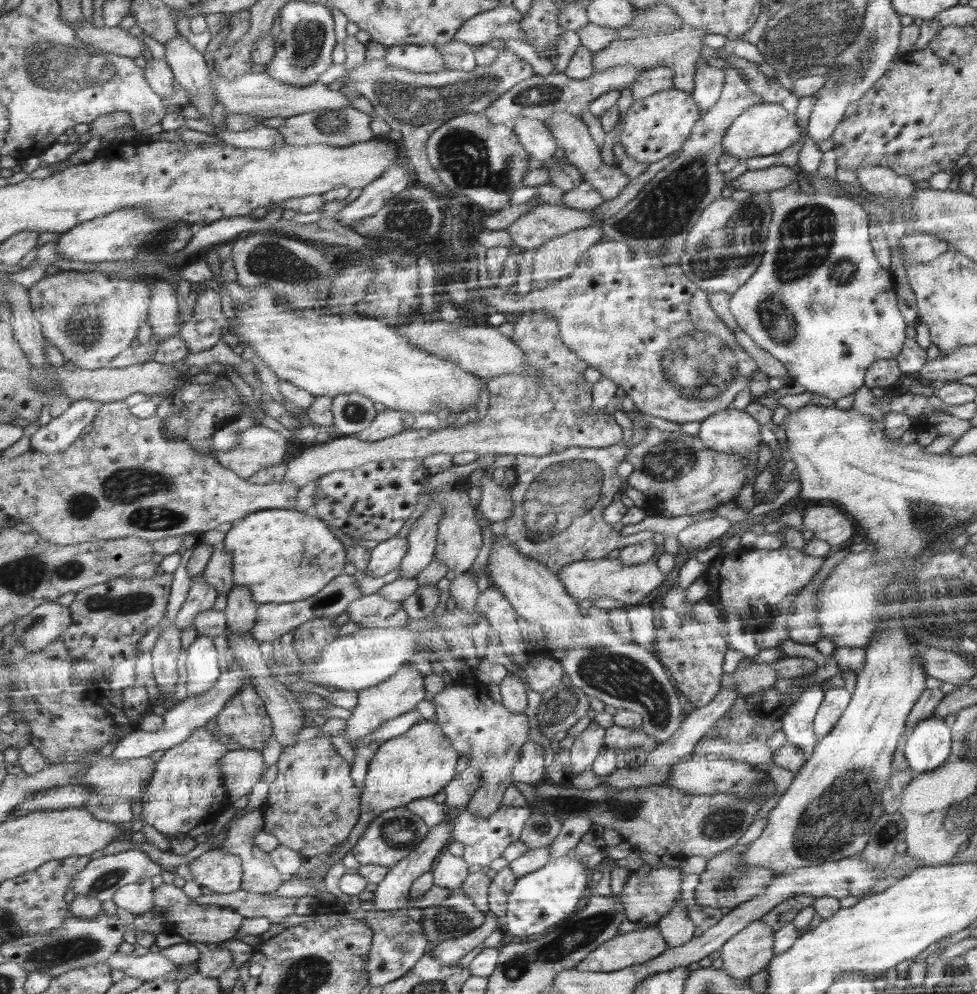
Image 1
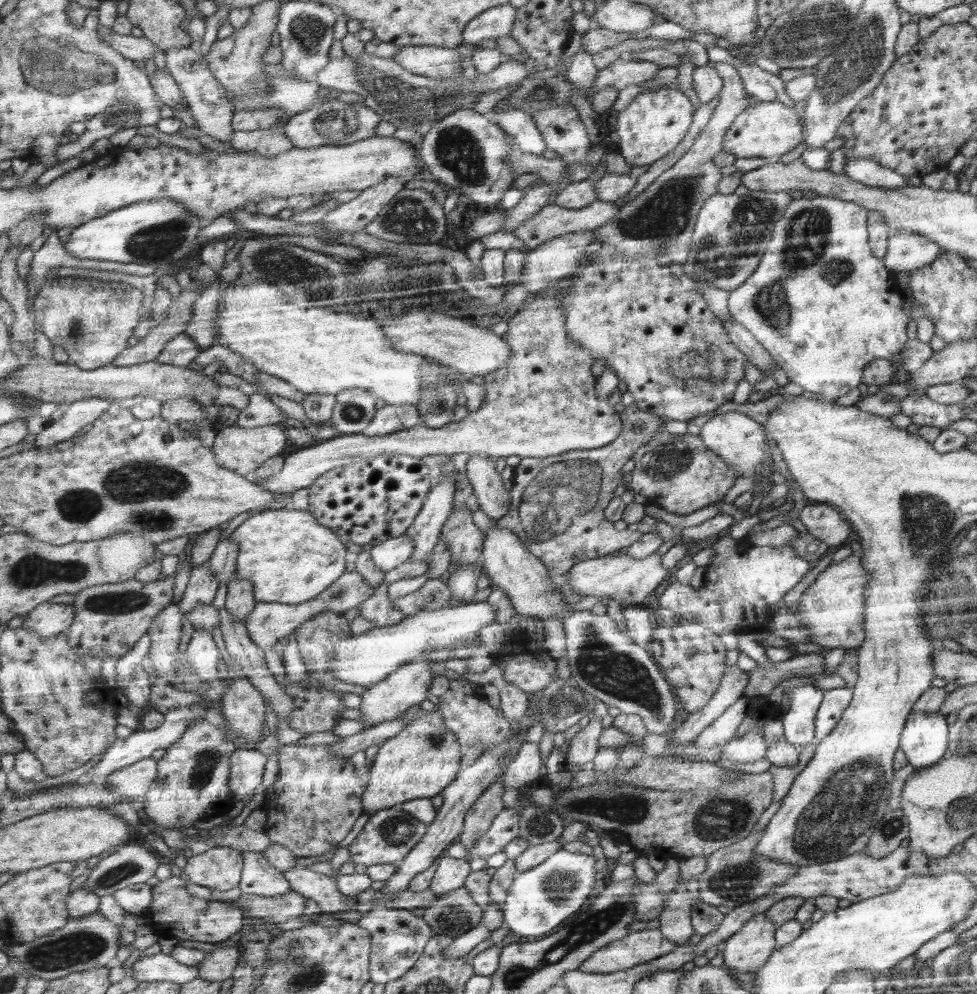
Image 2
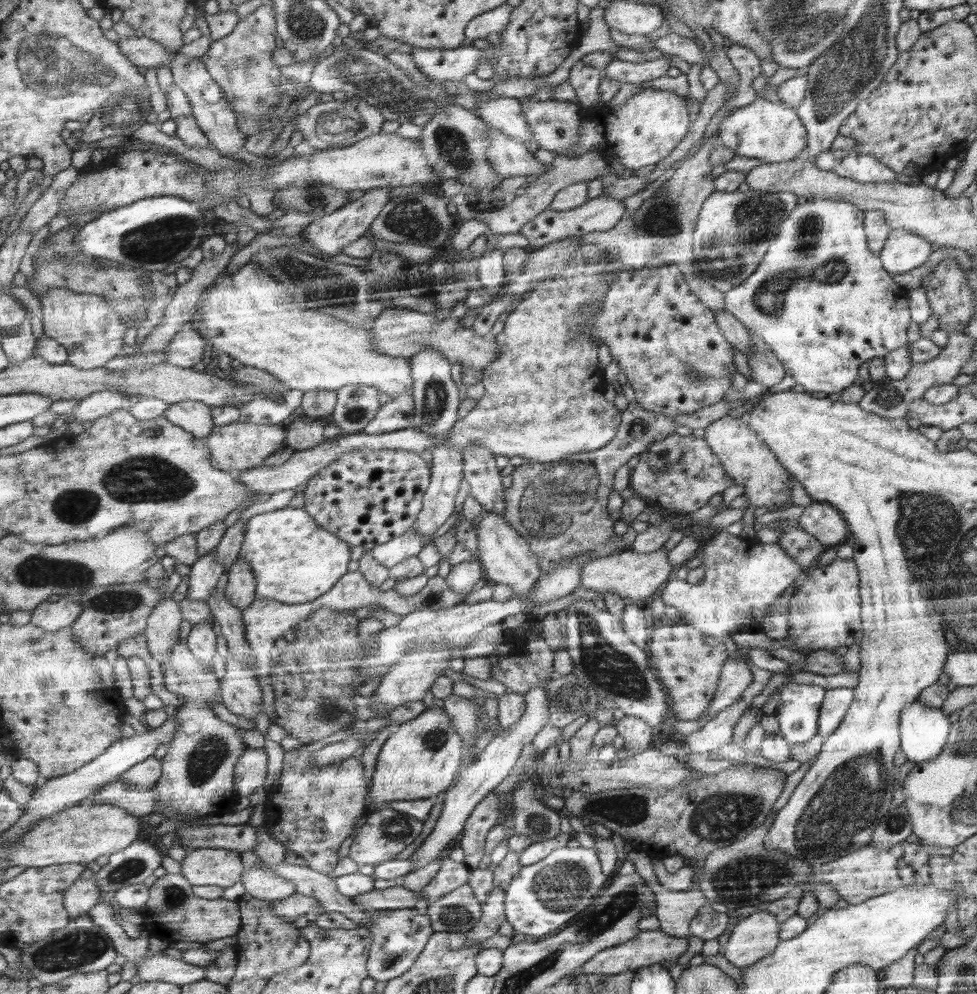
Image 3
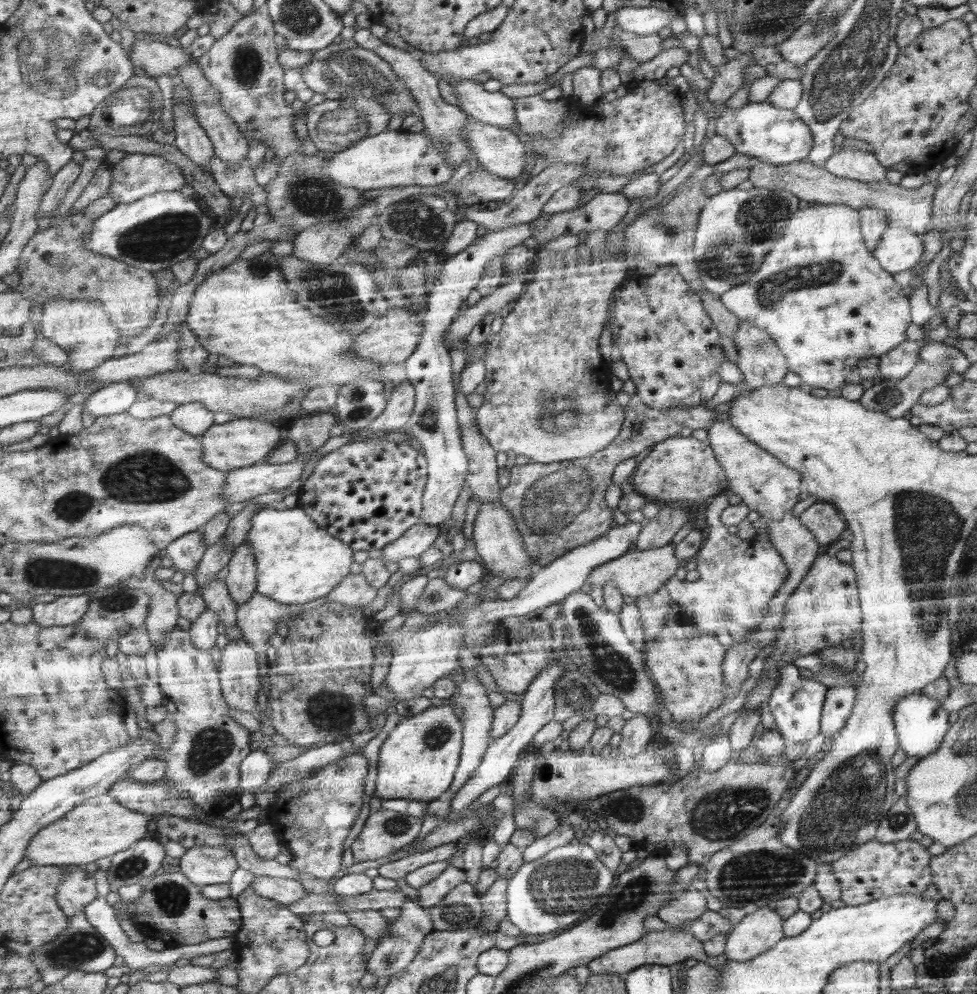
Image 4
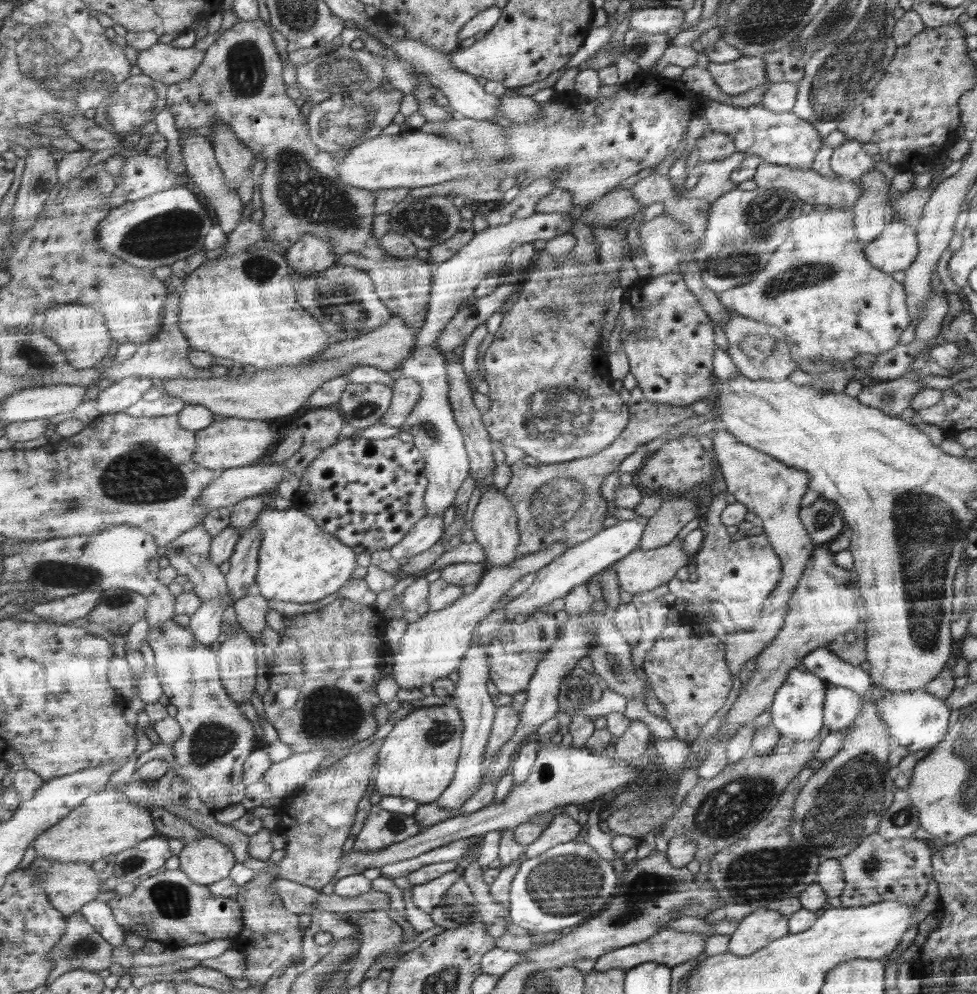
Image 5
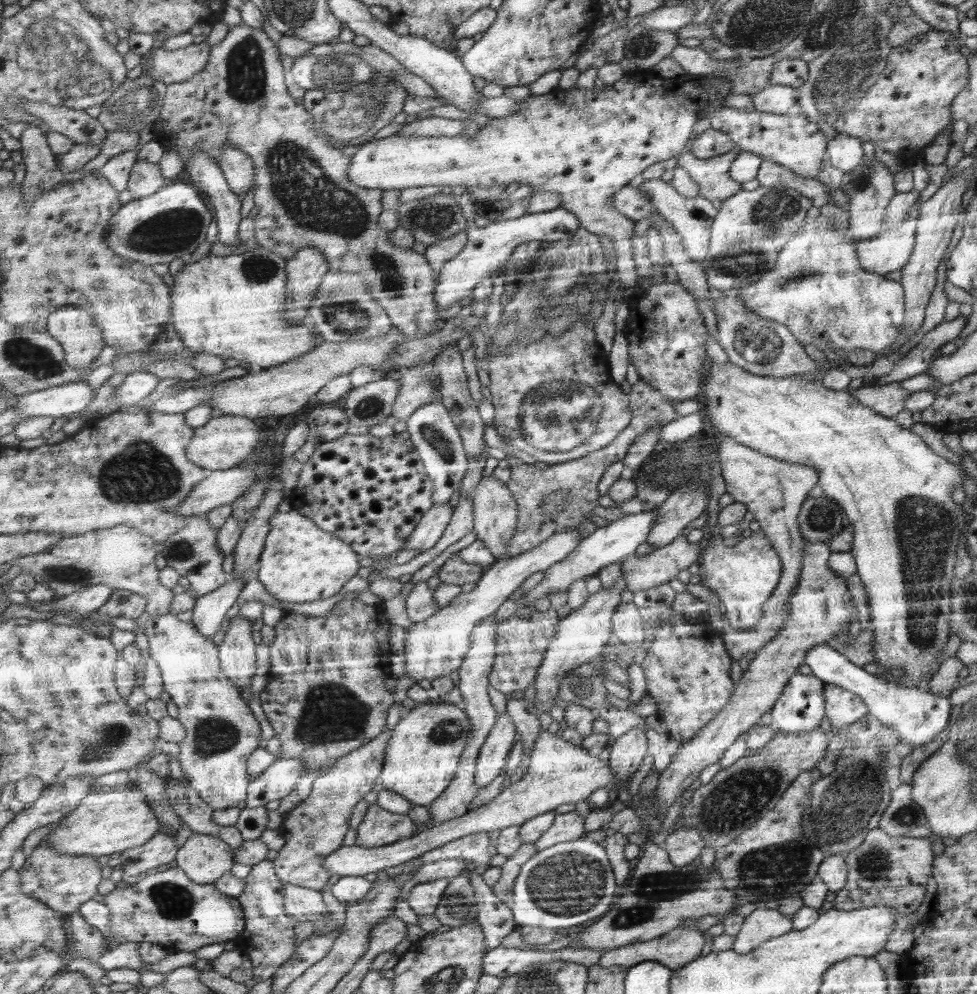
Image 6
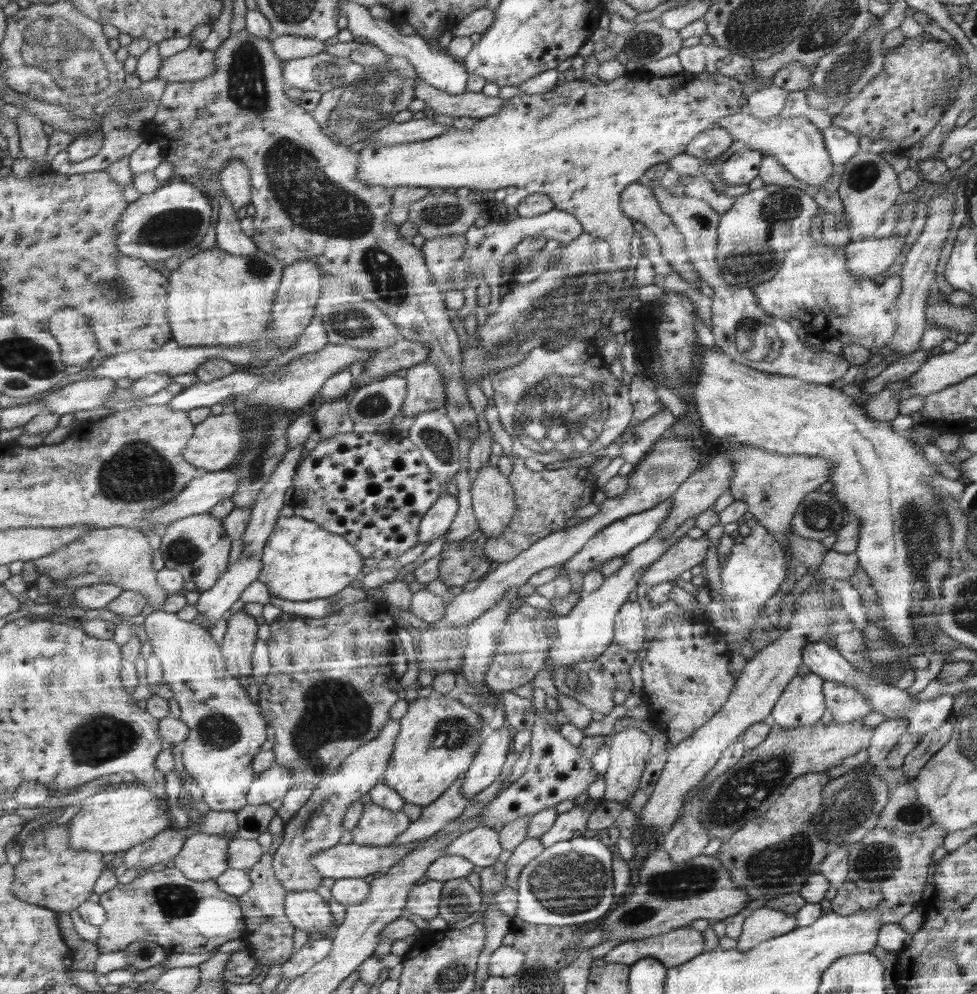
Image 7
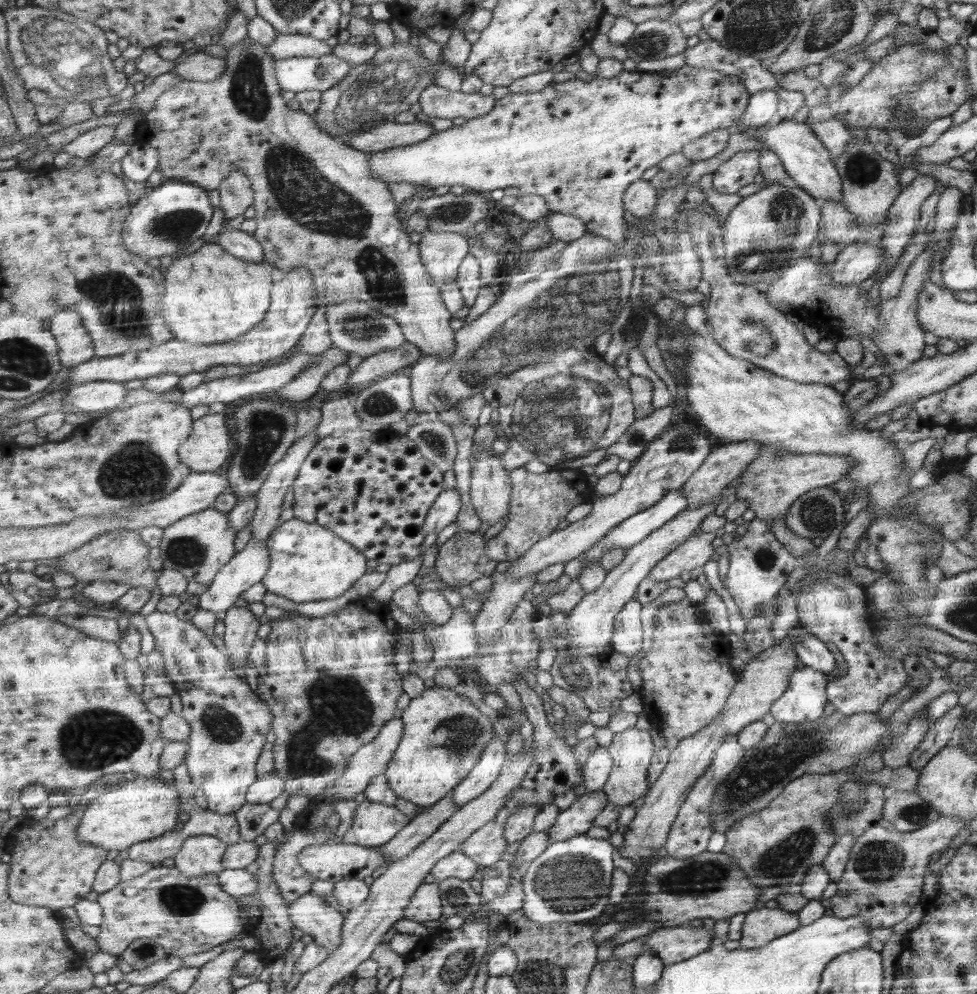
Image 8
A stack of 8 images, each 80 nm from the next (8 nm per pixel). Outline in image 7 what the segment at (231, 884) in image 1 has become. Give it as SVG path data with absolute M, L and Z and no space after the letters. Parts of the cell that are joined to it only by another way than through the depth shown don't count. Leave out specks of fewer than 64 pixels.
M214 834L190 836L173 859L175 867L194 881L216 880L229 869L229 842Z

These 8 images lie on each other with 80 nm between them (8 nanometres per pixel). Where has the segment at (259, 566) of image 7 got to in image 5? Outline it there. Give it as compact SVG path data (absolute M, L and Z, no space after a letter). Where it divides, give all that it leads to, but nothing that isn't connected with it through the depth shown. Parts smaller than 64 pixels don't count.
M229 594L224 602L220 598L212 600L212 602L203 601L202 606L190 615L188 627L200 644L210 646L218 638L222 612L232 602L234 602L234 598Z

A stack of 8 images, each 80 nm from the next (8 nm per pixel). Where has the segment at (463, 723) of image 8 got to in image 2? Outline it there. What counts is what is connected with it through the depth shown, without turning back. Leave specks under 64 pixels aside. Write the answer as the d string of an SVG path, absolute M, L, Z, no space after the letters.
M436 709L426 712L423 718L406 723L397 735L385 740L379 748L369 767L370 774L366 774L364 806L366 815L370 817L402 802L418 798L432 799L457 778L460 743Z

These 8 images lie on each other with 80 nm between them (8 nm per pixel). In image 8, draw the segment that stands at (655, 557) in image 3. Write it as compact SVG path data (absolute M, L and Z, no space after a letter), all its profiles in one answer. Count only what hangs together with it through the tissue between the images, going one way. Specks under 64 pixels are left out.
M714 531L693 535L657 562L649 572L649 577L658 582L669 581L671 578L678 578L682 570L689 574L694 568L702 568L714 554L712 540L715 540Z

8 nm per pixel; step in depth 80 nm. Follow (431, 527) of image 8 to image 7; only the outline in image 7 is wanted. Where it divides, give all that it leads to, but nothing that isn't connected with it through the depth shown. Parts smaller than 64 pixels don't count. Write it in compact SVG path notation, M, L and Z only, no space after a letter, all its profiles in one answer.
M442 495L422 517L419 529L419 541L433 542L447 533L459 509L458 499L454 495Z

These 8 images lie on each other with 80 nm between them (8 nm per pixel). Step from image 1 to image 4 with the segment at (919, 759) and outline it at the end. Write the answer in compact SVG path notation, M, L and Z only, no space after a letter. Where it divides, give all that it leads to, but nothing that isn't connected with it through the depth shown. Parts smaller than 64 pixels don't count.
M914 693L902 700L892 712L899 746L908 757L922 758L935 751L944 740L947 730L951 727L948 721L949 712L933 698L920 693Z

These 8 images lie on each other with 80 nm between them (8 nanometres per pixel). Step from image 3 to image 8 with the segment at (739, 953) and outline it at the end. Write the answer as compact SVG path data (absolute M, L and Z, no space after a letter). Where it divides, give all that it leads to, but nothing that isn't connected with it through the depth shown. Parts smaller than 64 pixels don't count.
M762 907L745 915L740 949L761 949L776 938L801 928L800 915L790 911Z

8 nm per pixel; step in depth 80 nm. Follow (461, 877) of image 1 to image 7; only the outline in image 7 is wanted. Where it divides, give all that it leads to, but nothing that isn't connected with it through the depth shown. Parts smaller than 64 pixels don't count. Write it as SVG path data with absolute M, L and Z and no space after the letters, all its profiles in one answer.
M432 880L414 886L414 889L409 893L406 908L412 914L416 914L416 916L427 921L438 917L443 888L444 883Z

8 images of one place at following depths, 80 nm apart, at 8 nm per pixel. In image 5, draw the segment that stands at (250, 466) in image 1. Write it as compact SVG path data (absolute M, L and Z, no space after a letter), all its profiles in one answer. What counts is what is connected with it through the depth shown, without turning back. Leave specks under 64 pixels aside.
M225 417L196 431L195 434L198 434L198 450L194 450L194 463L220 472L251 464L258 456L262 456L264 450L274 442L266 420Z

